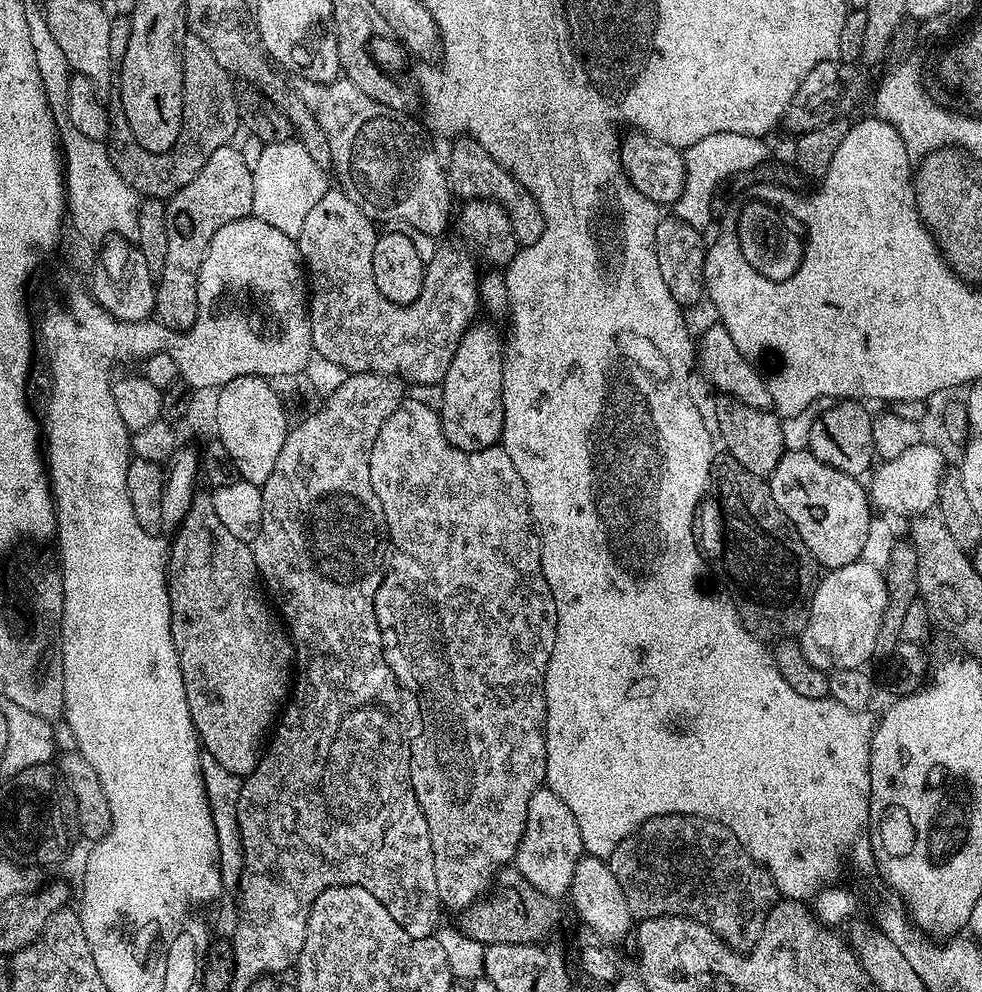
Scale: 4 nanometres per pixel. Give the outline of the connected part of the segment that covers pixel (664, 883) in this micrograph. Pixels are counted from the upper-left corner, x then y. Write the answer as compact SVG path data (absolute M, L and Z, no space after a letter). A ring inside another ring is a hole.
M659 816L653 820L648 820L645 824L626 837L618 847L612 851L612 855L607 857L610 870L614 878L618 878L618 886L622 886L622 894L626 894L626 902L630 906L633 917L637 921L649 920L655 916L685 916L691 920L696 920L700 924L705 924L714 934L718 934L724 943L736 949L741 954L751 953L756 943L764 935L764 927L768 921L768 915L773 906L778 902L776 883L772 881L772 875L747 850L738 842L738 838L728 828L724 828L718 822L698 818L697 816Z

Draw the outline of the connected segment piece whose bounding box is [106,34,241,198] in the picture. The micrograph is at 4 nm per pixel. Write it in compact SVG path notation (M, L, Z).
M195 34L184 38L184 109L182 110L182 126L178 134L178 142L169 152L145 153L144 147L132 136L128 128L126 114L122 110L122 98L119 94L107 97L108 123L110 135L106 141L113 170L118 173L144 198L171 198L175 192L182 190L206 166L206 158L214 154L214 150L225 147L228 140L241 127L236 105L237 85L233 77L228 75L222 66L218 66L218 58L210 54L210 46Z

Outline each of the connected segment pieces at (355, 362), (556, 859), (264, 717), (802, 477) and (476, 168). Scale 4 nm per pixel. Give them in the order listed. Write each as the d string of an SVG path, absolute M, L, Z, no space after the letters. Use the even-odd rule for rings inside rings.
M330 190L320 199L314 202L314 210L310 210L310 214L306 214L306 222L302 226L298 237L300 247L300 256L307 273L307 283L310 285L310 303L308 306L310 330L312 331L312 347L315 355L322 358L330 358L330 362L339 364L345 373L353 372L380 372L384 376L395 376L401 381L407 382L409 385L430 383L440 384L444 379L446 370L450 366L450 362L454 358L454 354L460 345L462 334L477 319L478 313L481 311L478 271L476 272L476 264L472 261L472 256L464 248L440 248L433 254L432 260L427 261L426 271L424 273L424 285L418 294L418 298L412 304L395 304L390 302L390 298L386 298L382 294L382 290L378 290L378 286L374 282L374 270L372 269L372 259L374 258L374 246L378 235L377 225L368 219L366 214L362 214L362 210L358 210L358 206L352 201L342 190Z
M547 786L540 787L534 798L530 798L530 810L526 810L522 842L518 846L514 861L515 871L520 872L534 890L542 890L542 894L547 896L564 898L571 893L574 870L583 855L585 851L582 834L578 830L578 822L574 822L574 814L570 814L570 806L566 806L566 802L562 802L562 798L558 798L558 794L554 794Z
M198 494L192 499L192 505L186 518L180 527L175 529L173 536L176 537L170 540L170 555L168 557L168 593L172 607L172 641L176 647L178 662L182 666L182 682L186 686L186 702L190 706L192 721L197 734L200 735L203 751L207 755L213 756L218 762L218 766L226 766L226 770L230 770L230 774L243 778L249 776L260 765L261 748L265 743L264 731L267 728L269 731L275 727L291 693L292 681L290 682L290 678L292 676L292 660L294 664L294 644L285 625L274 615L273 605L271 603L268 605L264 601L266 592L262 587L262 580L258 575L251 547L245 541L234 538L234 534L230 534L230 530L226 530L226 526L222 526L218 513L214 510L211 495Z
M807 450L785 451L778 466L774 466L771 476L767 477L767 482L774 502L800 535L802 542L810 550L810 554L821 569L831 570L850 566L855 560L861 559L867 530L874 517L874 509L868 499L865 485L857 477L842 470L834 470L834 466L826 466L826 462L818 462L818 458L814 458Z
M461 136L451 141L452 149L446 156L448 183L457 197L464 196L469 200L495 200L508 212L514 228L514 234L521 245L531 246L538 242L544 229L544 219L538 210L538 202L513 176L503 168L490 154L471 136Z

